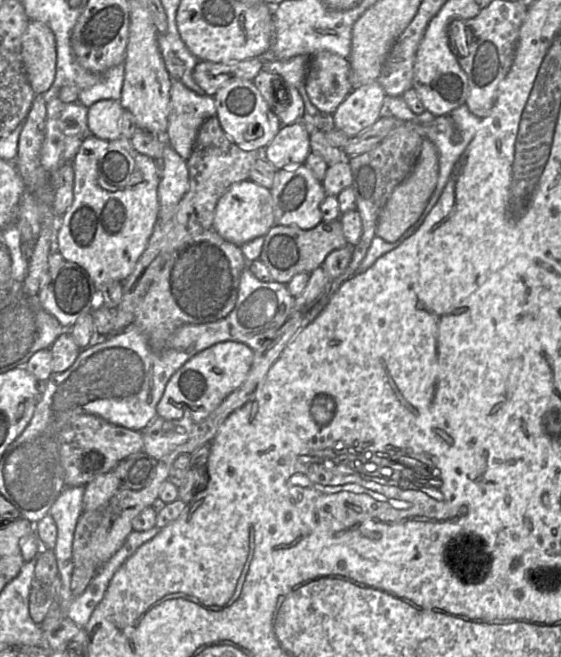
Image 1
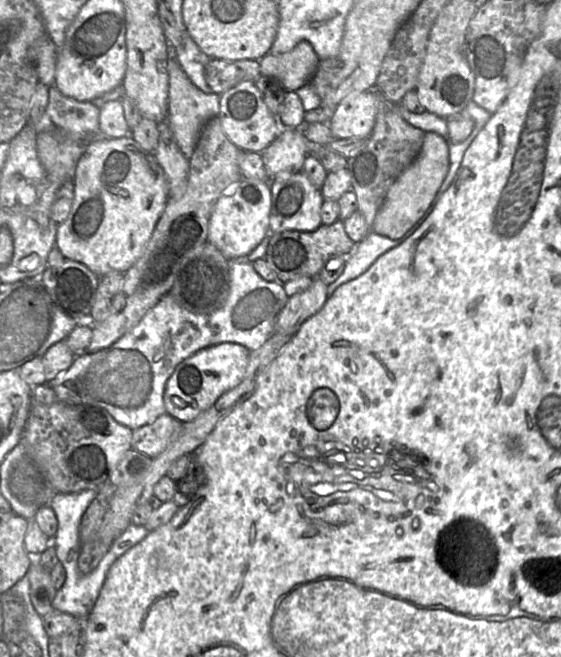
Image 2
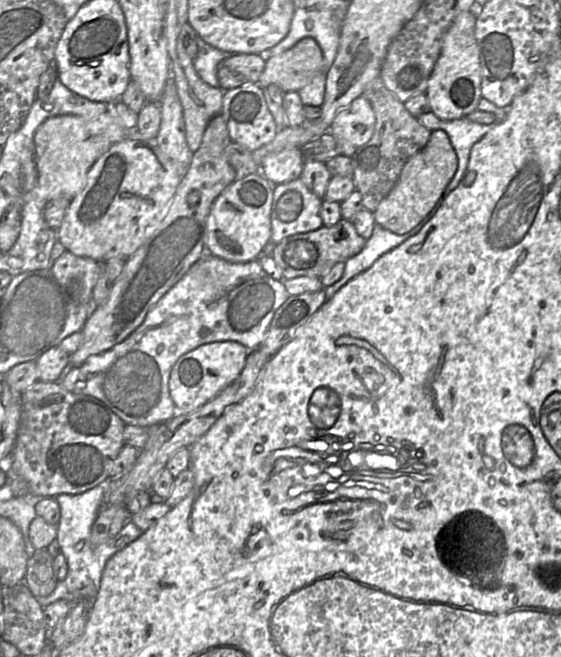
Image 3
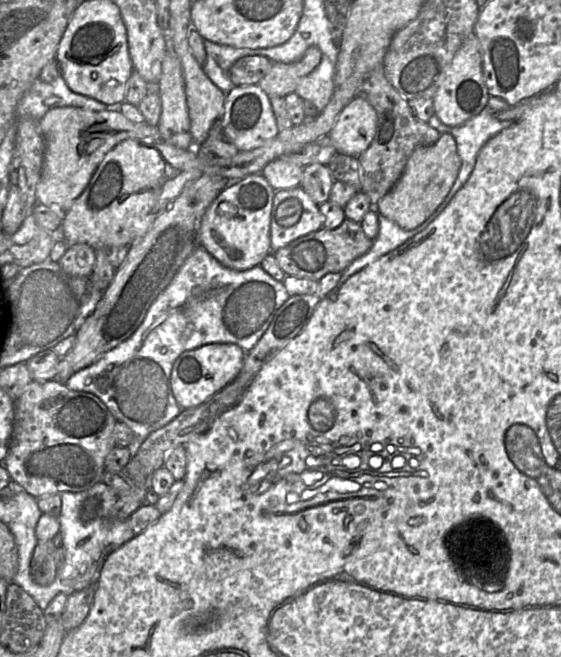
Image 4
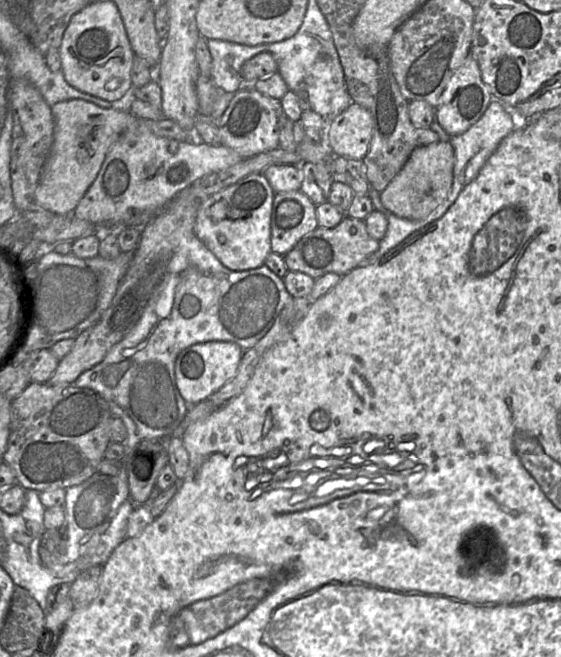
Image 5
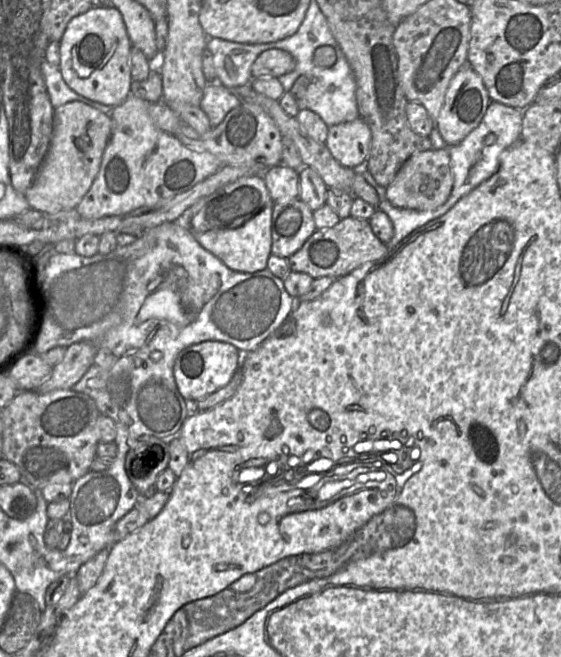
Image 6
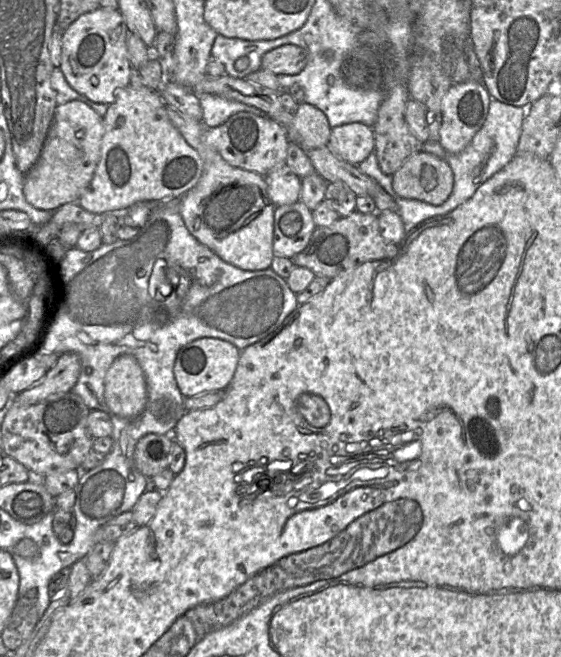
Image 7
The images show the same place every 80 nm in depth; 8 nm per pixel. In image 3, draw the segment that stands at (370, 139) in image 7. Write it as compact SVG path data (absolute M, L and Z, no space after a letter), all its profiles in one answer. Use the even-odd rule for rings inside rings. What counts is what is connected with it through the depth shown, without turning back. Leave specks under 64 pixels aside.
M360 96L336 114L329 132L341 144L343 154L352 157L359 147L371 139L375 122L370 102Z

